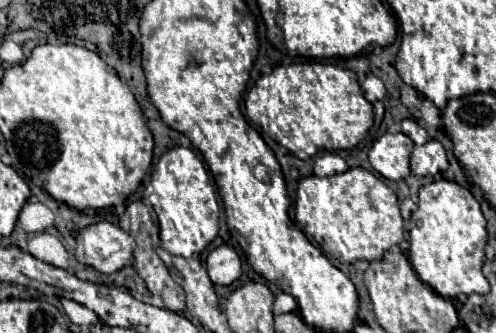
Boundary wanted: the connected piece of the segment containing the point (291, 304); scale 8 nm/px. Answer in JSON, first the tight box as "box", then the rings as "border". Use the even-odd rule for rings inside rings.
{"box":[273,292,297,314],"border":[[[279,292],[275,296],[275,302],[273,302],[273,312],[275,314],[285,314],[285,312],[295,312],[297,310],[297,300],[287,294],[287,292]]]}

